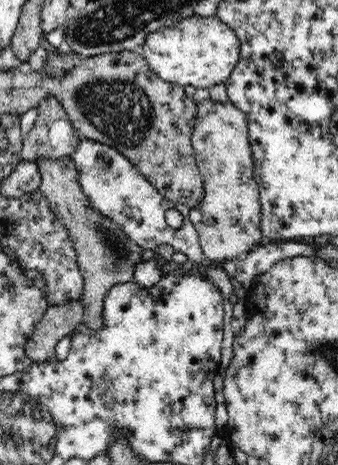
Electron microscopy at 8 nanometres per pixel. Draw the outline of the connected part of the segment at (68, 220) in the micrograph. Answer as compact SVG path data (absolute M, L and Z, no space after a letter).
M40 155L35 158L41 183L38 191L49 202L50 209L71 234L78 252L79 266L84 276L83 304L85 305L84 325L93 331L101 327L101 313L104 310L104 298L111 286L133 280L134 264L154 261L157 253L142 249L126 236L109 219L104 218L87 206L87 198L77 183L77 171L73 170L70 159L62 157L53 159Z

